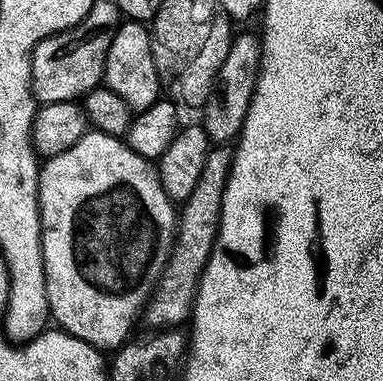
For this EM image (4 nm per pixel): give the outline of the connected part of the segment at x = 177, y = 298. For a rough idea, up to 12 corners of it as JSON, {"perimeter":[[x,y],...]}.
{"perimeter":[[210,148],[180,202],[169,263],[146,300],[150,330],[190,320],[233,149]]}

